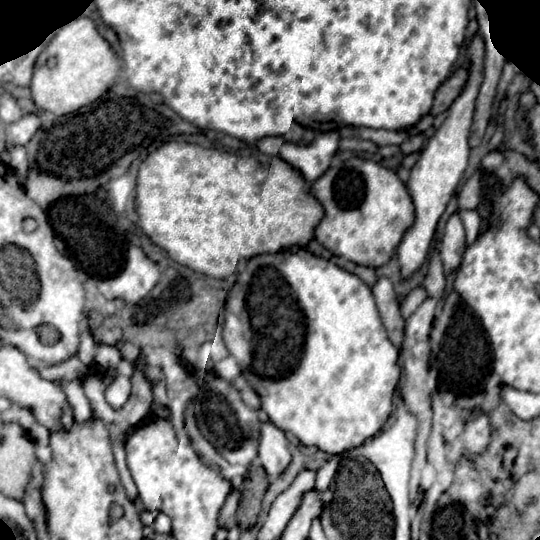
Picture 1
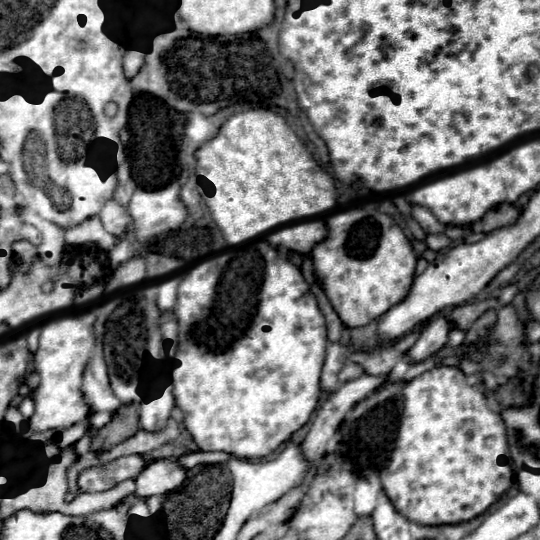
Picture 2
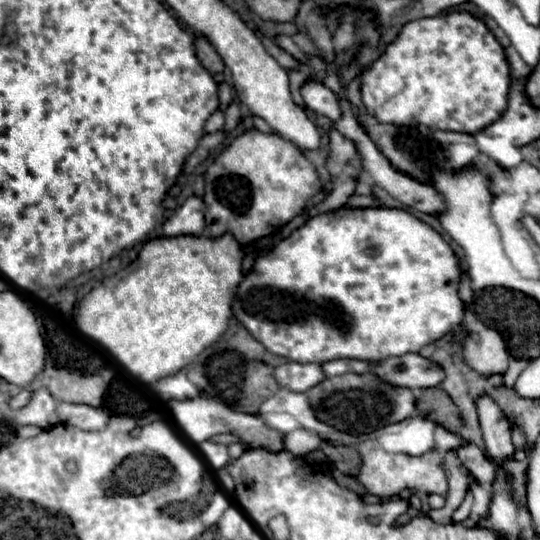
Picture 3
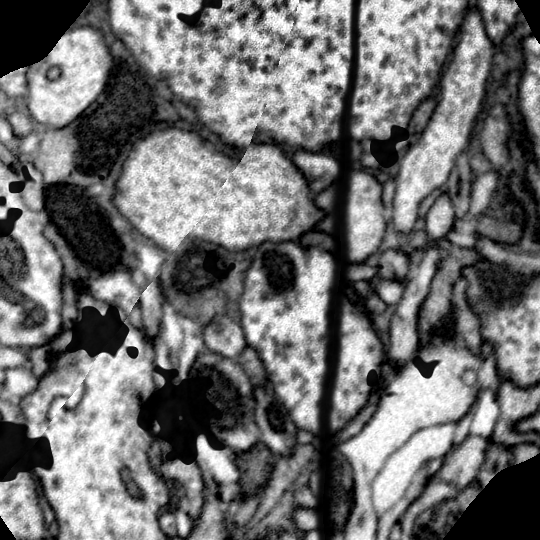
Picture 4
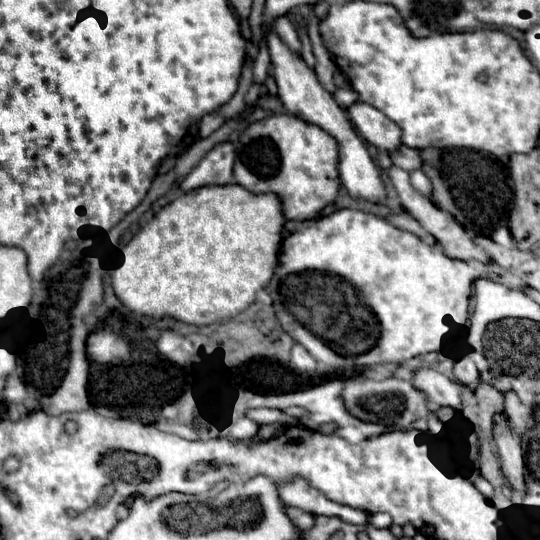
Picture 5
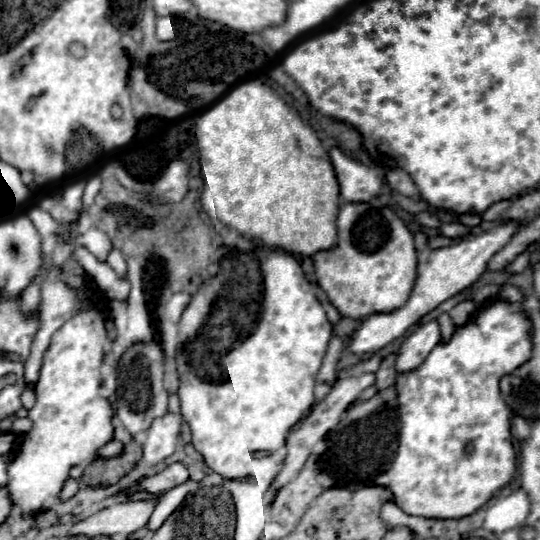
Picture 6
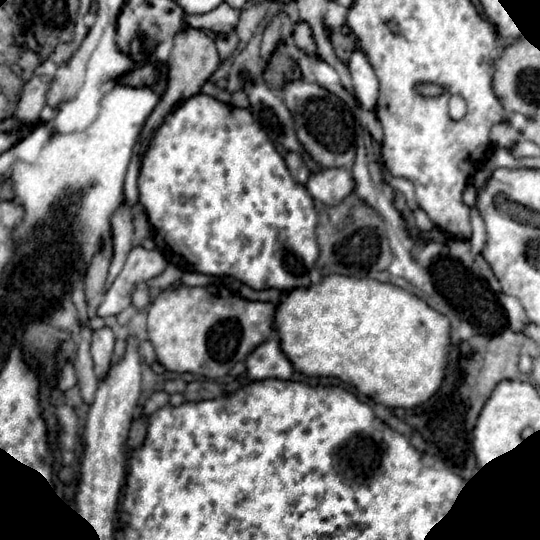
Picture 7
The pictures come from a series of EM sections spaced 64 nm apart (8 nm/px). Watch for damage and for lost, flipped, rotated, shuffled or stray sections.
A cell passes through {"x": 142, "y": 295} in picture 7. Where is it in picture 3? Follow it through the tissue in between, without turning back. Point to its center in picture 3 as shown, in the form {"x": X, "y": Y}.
{"x": 344, "y": 162}

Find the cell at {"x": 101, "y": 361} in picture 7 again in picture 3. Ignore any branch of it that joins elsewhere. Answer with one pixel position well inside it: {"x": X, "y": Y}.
{"x": 316, "y": 94}

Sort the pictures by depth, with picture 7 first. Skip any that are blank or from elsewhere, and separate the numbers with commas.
7, 4, 3, 2, 1, 6, 5

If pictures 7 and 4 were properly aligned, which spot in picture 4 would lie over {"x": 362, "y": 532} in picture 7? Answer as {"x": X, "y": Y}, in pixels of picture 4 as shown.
{"x": 232, "y": 7}

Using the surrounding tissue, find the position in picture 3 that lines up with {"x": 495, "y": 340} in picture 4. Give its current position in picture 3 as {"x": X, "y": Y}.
{"x": 443, "y": 113}

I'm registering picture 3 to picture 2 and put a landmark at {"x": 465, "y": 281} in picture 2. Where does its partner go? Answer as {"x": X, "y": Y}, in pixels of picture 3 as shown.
{"x": 267, "y": 75}

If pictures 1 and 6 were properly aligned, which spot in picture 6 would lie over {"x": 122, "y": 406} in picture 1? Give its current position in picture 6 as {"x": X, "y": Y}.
{"x": 75, "y": 292}

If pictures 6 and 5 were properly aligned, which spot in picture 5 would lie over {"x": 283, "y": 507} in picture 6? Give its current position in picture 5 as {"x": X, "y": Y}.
{"x": 525, "y": 265}

